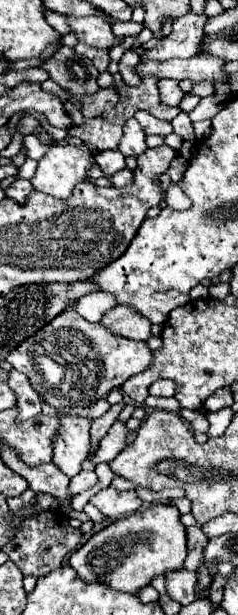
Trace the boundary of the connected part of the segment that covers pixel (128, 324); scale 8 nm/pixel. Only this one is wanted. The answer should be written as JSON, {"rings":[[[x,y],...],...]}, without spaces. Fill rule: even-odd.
{"rings":[[[114,307],[104,313],[100,325],[104,325],[110,333],[126,339],[146,341],[150,333],[150,321],[142,319],[142,315],[130,311],[130,307]]]}

